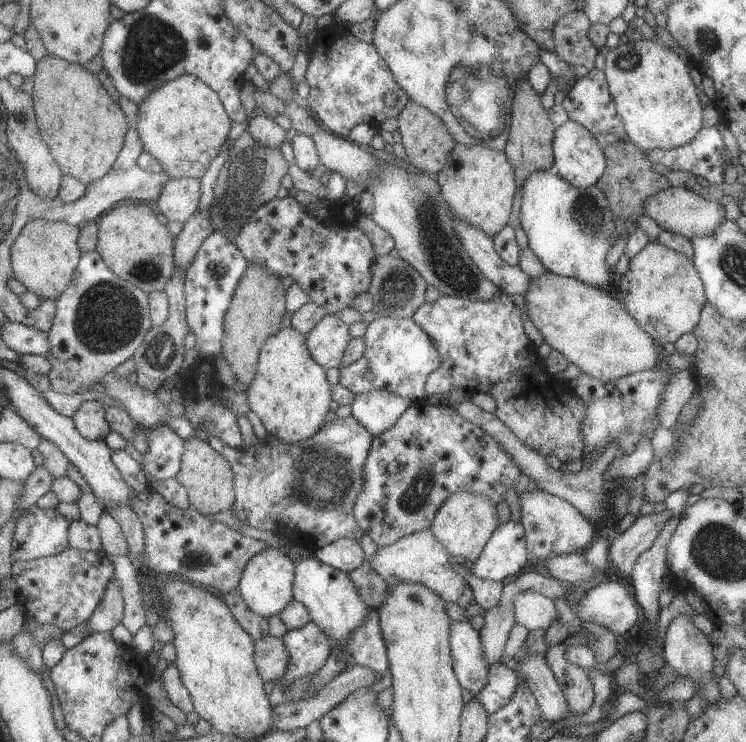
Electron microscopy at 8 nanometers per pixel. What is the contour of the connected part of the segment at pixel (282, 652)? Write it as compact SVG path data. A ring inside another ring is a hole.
M268 635L256 641L256 663L265 682L276 683L284 678L289 664L284 637Z

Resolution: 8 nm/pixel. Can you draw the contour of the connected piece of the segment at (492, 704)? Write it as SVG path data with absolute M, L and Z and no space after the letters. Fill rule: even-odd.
M501 662L488 666L488 682L475 698L490 715L505 706L513 696L518 685L518 676Z

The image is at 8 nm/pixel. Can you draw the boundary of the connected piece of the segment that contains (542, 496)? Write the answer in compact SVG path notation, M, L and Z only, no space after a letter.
M541 489L522 492L519 496L519 522L524 528L527 556L529 560L548 558L574 553L587 546L597 535L591 521L587 520L572 504Z

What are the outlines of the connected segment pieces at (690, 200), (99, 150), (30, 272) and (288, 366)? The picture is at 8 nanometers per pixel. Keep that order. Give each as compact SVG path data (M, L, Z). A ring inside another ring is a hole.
M669 186L661 189L654 195L648 196L642 205L644 215L654 220L661 230L671 231L688 239L694 234L697 236L708 235L721 221L725 220L725 212L718 201L708 201L682 187Z
M49 54L38 61L34 81L36 89L32 96L35 96L37 104L41 132L53 156L65 175L76 176L87 186L96 184L112 171L124 150L130 131L128 114L119 102L111 98L105 86L101 86L101 80L80 63L70 63L64 58ZM59 120L73 120L73 126L65 124L67 130L61 130L57 128Z
M29 221L12 246L12 267L17 280L44 301L55 302L72 283L80 258L84 255L80 247L81 230L82 227L61 221Z
M284 327L279 334L270 336L264 344L260 354L258 375L255 382L246 388L250 400L250 407L259 416L268 434L295 444L315 436L324 427L327 412L334 410L331 404L334 398L333 389L327 380L327 369L319 364L308 347L308 335L299 332L295 327Z

